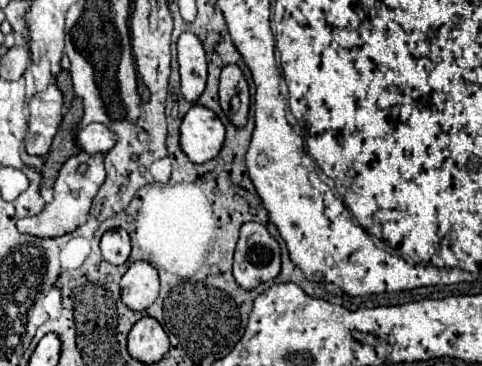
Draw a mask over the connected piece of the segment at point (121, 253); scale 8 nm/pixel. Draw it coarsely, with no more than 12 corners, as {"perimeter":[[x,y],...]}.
{"perimeter":[[124,229],[106,231],[102,255],[112,265],[130,257],[130,235]]}

